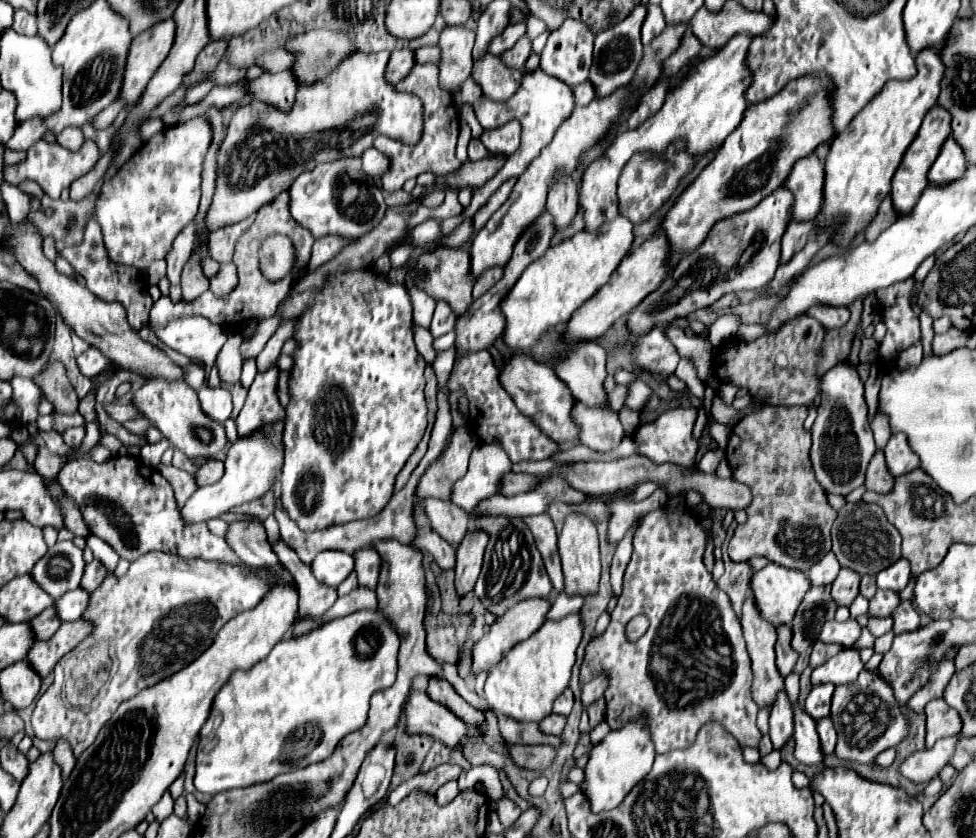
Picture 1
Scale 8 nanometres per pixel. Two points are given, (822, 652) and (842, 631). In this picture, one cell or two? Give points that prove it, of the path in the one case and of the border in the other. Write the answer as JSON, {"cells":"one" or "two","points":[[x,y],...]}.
{"cells":"two","points":[[817,638],[821,642],[840,644],[842,646],[842,649]]}

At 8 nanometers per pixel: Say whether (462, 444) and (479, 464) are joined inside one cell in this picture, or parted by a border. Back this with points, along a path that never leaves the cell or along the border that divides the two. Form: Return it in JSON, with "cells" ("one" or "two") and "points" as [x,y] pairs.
{"cells":"two","points":[[449,502],[453,484],[456,484],[457,480],[460,480],[467,473],[468,459],[471,452],[480,443]]}

